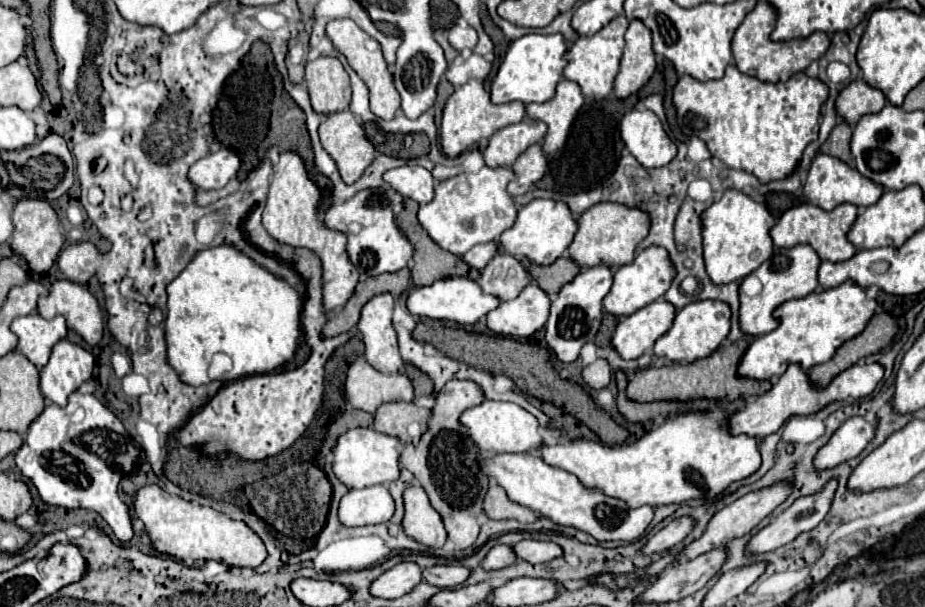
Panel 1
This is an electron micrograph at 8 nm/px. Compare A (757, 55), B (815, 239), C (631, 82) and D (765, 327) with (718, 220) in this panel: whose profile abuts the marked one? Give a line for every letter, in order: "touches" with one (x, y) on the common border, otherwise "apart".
A: apart
B: touches (770, 234)
C: apart
D: touches (764, 260)

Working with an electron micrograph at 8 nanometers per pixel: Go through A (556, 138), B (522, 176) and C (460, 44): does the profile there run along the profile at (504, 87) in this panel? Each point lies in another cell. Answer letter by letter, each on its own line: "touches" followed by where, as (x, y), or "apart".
A: touches (546, 100)
B: apart
C: apart

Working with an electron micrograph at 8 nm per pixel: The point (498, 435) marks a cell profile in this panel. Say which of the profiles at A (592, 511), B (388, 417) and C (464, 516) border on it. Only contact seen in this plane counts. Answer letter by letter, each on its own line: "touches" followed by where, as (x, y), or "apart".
A: touches (507, 452)
B: apart
C: touches (465, 426)

